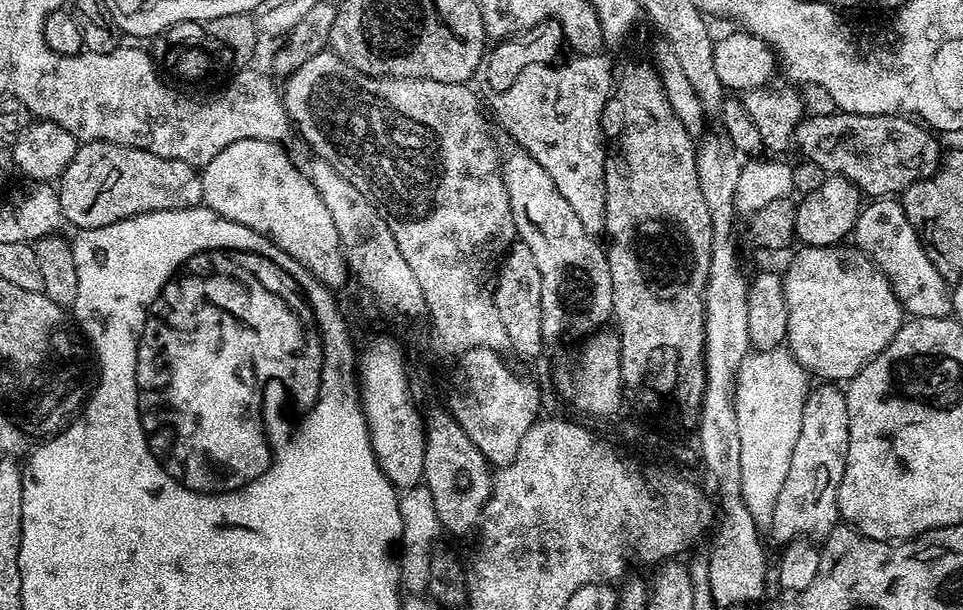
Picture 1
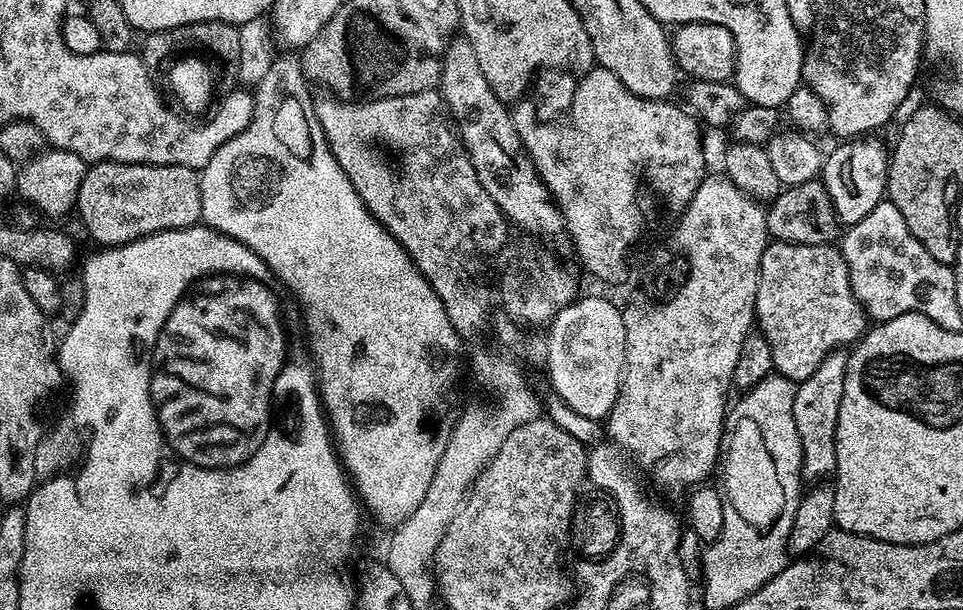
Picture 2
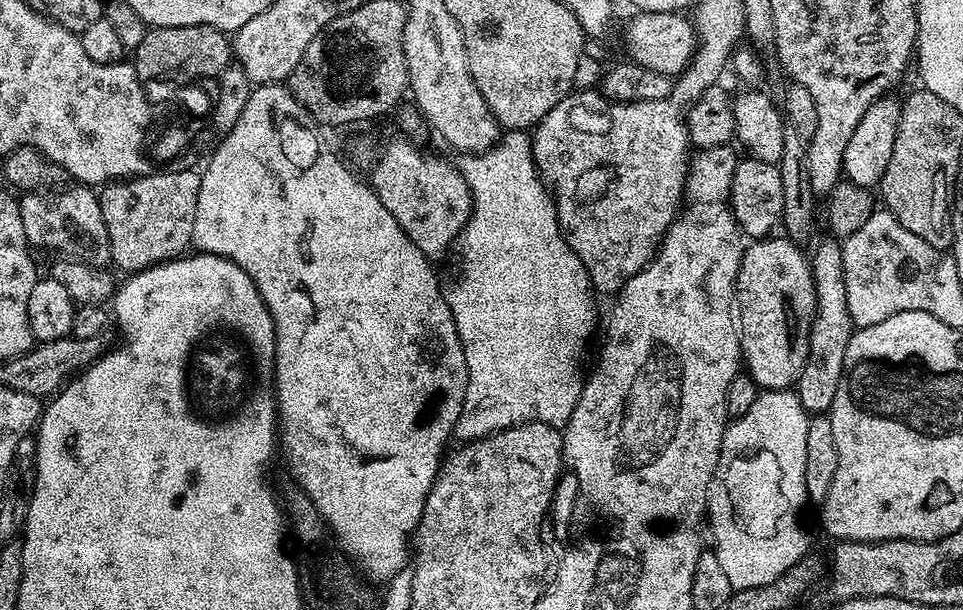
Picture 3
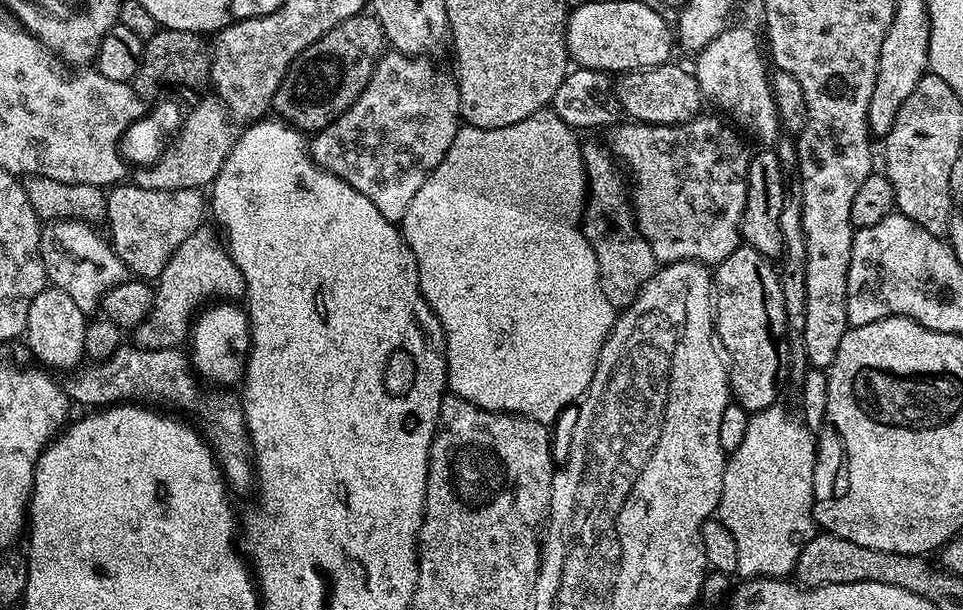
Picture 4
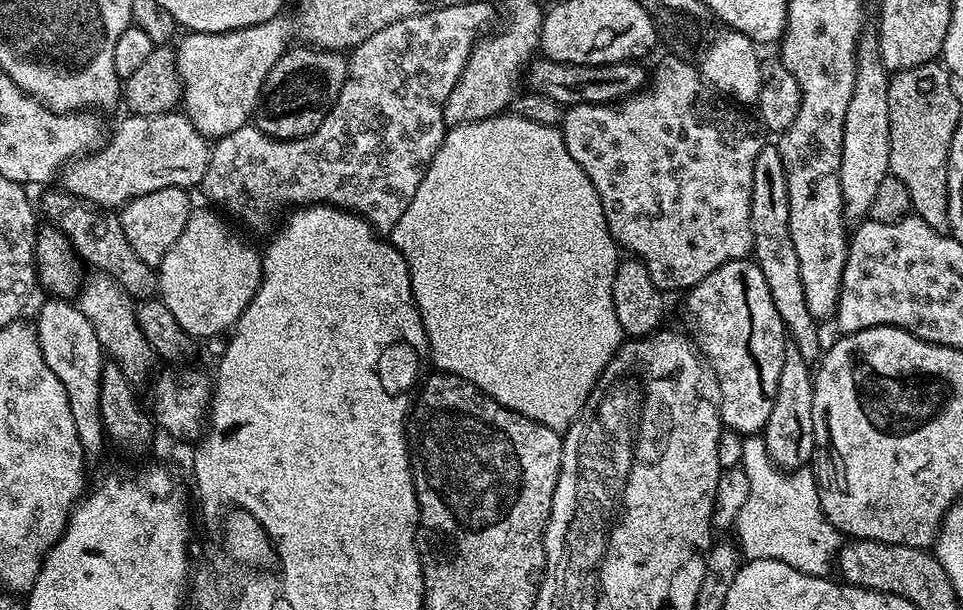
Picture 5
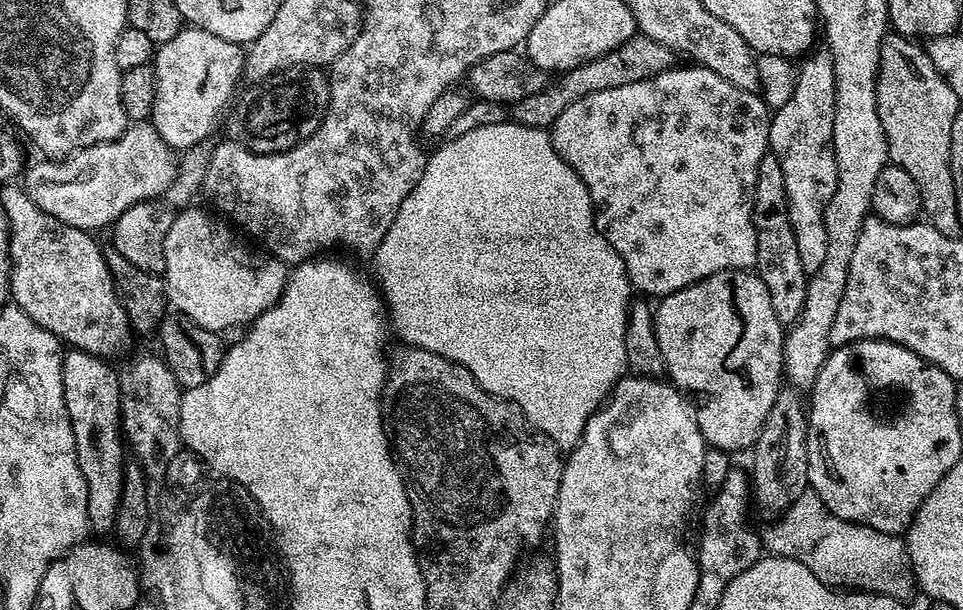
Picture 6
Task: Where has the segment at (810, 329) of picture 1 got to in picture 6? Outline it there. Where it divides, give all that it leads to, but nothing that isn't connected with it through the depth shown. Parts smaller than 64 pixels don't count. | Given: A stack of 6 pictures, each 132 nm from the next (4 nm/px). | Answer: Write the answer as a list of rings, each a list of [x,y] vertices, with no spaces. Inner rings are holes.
[[[733,270],[708,276],[663,297],[655,305],[652,317],[664,359],[664,372],[681,393],[694,401],[696,421],[704,435],[705,445],[729,454],[743,448],[751,449],[782,387],[786,335],[785,325],[778,322],[770,294],[759,275],[752,270]]]

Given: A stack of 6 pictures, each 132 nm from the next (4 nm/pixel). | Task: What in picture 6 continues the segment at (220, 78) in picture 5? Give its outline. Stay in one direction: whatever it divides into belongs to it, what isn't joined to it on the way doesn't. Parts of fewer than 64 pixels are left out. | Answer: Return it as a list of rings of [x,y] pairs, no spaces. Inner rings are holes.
[[[195,26],[181,28],[170,42],[159,45],[154,52],[154,67],[156,69],[156,97],[150,123],[158,130],[162,139],[173,150],[191,150],[201,145],[204,139],[216,128],[216,119],[220,111],[233,99],[232,91],[236,83],[241,83],[244,74],[245,49],[226,38],[218,38],[218,34],[210,34]]]

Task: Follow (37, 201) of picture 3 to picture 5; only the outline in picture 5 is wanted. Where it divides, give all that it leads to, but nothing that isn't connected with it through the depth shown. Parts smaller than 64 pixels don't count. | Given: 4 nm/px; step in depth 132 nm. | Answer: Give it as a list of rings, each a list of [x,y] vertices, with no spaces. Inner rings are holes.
[[[92,274],[83,281],[78,293],[78,307],[88,319],[90,326],[94,326],[94,334],[98,334],[100,347],[104,349],[107,359],[117,364],[129,378],[144,376],[152,368],[154,349],[142,334],[136,318],[137,305],[132,297],[125,294],[122,286],[103,274]]]

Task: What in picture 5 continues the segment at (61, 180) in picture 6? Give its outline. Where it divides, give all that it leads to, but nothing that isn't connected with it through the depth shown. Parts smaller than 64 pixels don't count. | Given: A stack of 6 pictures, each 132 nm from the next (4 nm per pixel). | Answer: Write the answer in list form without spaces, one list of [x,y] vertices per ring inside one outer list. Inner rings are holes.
[[[183,111],[149,116],[128,114],[125,117],[105,148],[97,147],[91,154],[73,158],[63,165],[63,191],[95,204],[97,208],[116,210],[129,200],[154,190],[192,190],[200,185],[206,174],[210,144]]]

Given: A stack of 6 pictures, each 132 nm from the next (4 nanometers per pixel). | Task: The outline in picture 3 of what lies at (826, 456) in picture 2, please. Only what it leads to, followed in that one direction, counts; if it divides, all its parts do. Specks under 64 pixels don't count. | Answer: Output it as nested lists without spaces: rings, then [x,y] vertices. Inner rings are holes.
[[[827,239],[822,241],[817,246],[816,253],[811,253],[810,256],[816,291],[816,313],[810,326],[806,366],[802,370],[800,381],[794,385],[796,397],[802,402],[804,411],[809,414],[824,414],[831,409],[834,394],[838,394],[838,382],[842,378],[846,346],[850,346],[850,338],[854,331],[846,302],[844,249],[835,239]]]

